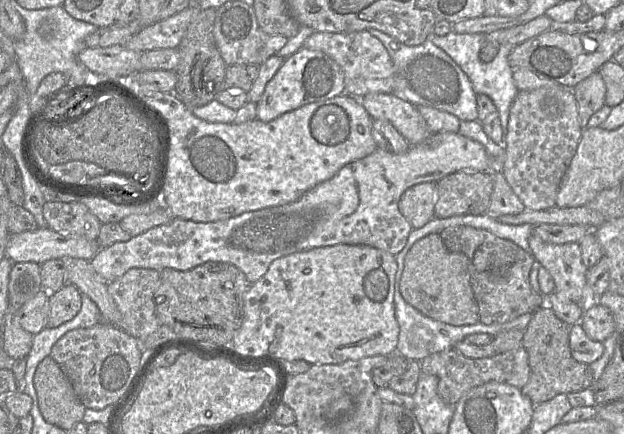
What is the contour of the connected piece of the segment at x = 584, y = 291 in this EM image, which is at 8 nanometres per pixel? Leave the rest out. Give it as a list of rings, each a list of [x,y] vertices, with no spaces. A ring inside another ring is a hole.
[[[532,233],[529,247],[536,261],[553,277],[554,293],[558,297],[577,303],[590,298],[586,281],[588,268],[582,261],[578,242],[547,243]]]

